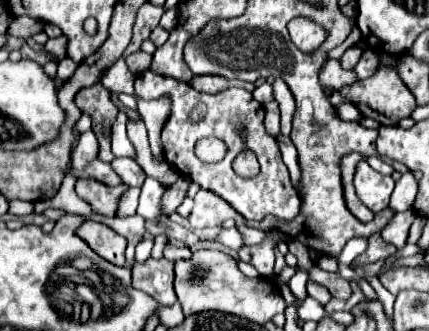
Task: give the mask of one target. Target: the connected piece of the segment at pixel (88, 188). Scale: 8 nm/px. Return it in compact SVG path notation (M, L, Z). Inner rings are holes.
M78 180L76 182L76 194L86 202L90 204L92 210L100 212L100 214L106 214L106 216L114 216L116 210L118 210L118 196L122 196L122 192L126 192L126 184L120 184L120 186L106 186L98 180Z

